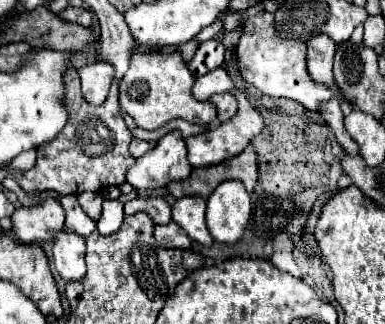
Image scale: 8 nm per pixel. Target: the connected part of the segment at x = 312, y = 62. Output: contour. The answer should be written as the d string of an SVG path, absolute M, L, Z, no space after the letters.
M317 34L307 42L307 68L309 74L327 86L331 86L333 80L333 56L335 56L337 44L327 38L327 34Z

